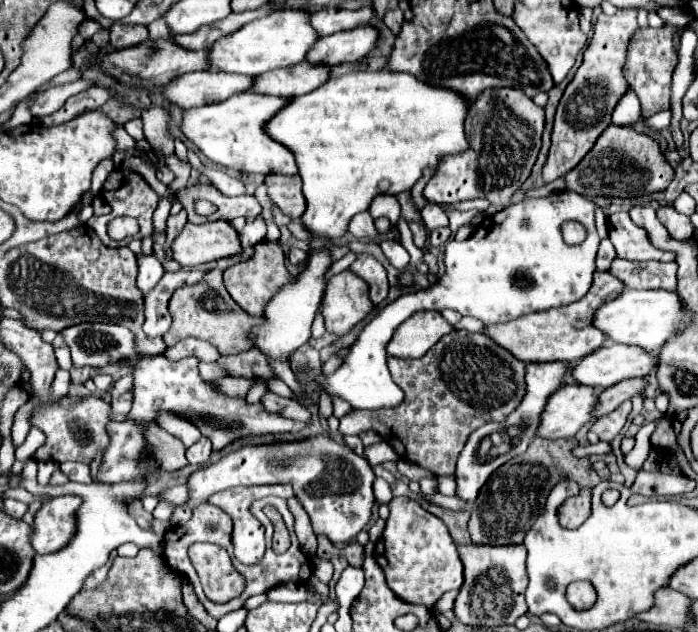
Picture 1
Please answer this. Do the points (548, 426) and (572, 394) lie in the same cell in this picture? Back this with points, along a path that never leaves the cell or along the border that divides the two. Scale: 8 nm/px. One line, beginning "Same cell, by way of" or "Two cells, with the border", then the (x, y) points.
Same cell, by way of (563, 409)

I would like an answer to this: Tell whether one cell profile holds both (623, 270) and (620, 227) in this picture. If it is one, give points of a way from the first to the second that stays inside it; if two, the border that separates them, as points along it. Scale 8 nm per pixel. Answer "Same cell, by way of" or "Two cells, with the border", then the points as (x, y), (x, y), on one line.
Two cells, with the border (616, 258), (626, 259), (627, 261), (637, 263), (647, 261), (674, 262)

